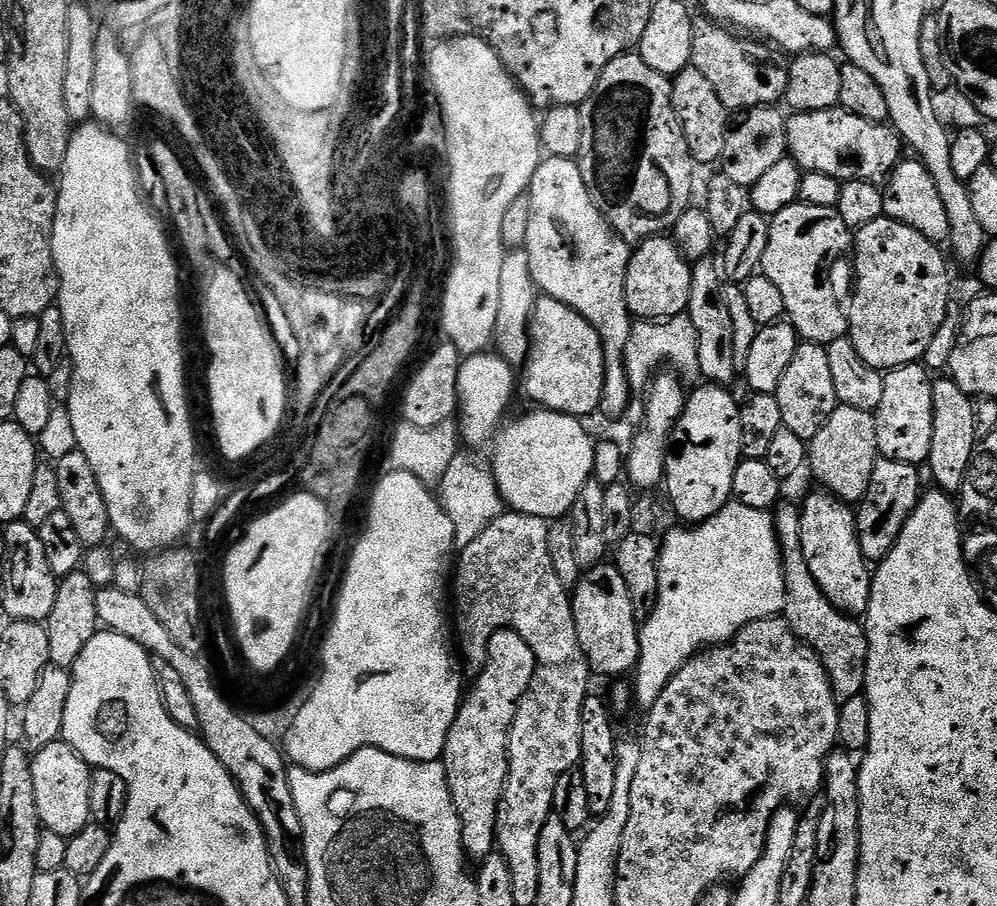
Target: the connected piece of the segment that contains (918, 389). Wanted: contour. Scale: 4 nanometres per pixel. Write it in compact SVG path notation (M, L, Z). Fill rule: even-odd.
M917 362L891 369L885 375L884 381L885 393L882 394L882 402L874 413L881 457L885 460L923 465L930 454L934 438L933 377L923 363Z

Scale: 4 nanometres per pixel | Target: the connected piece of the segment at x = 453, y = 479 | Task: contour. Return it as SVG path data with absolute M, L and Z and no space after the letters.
M465 454L455 456L438 485L440 504L446 510L450 522L454 522L457 549L470 546L470 542L474 542L474 538L478 538L478 534L482 534L482 530L486 530L486 526L490 526L490 522L494 522L494 518L498 518L506 510L491 467L476 457L479 455L468 455L472 456Z

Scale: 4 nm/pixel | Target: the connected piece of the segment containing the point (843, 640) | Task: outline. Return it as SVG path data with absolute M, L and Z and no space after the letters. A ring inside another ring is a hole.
M781 502L772 512L776 537L780 543L780 561L784 567L786 586L786 602L782 616L797 638L816 651L822 666L826 666L826 674L832 683L833 697L843 702L863 693L868 661L868 635L864 633L864 625L859 619L839 612L826 598L826 594L822 594L818 582L814 582L814 574L810 574L810 566L806 566L806 554L802 554L800 509L799 503Z

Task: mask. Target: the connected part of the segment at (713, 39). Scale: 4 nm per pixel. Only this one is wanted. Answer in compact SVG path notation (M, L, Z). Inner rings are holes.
M696 18L692 22L690 54L691 67L702 70L702 75L714 82L718 98L722 98L729 110L757 108L763 104L772 106L784 99L789 61L783 51L767 42L737 34L717 24L715 20Z

